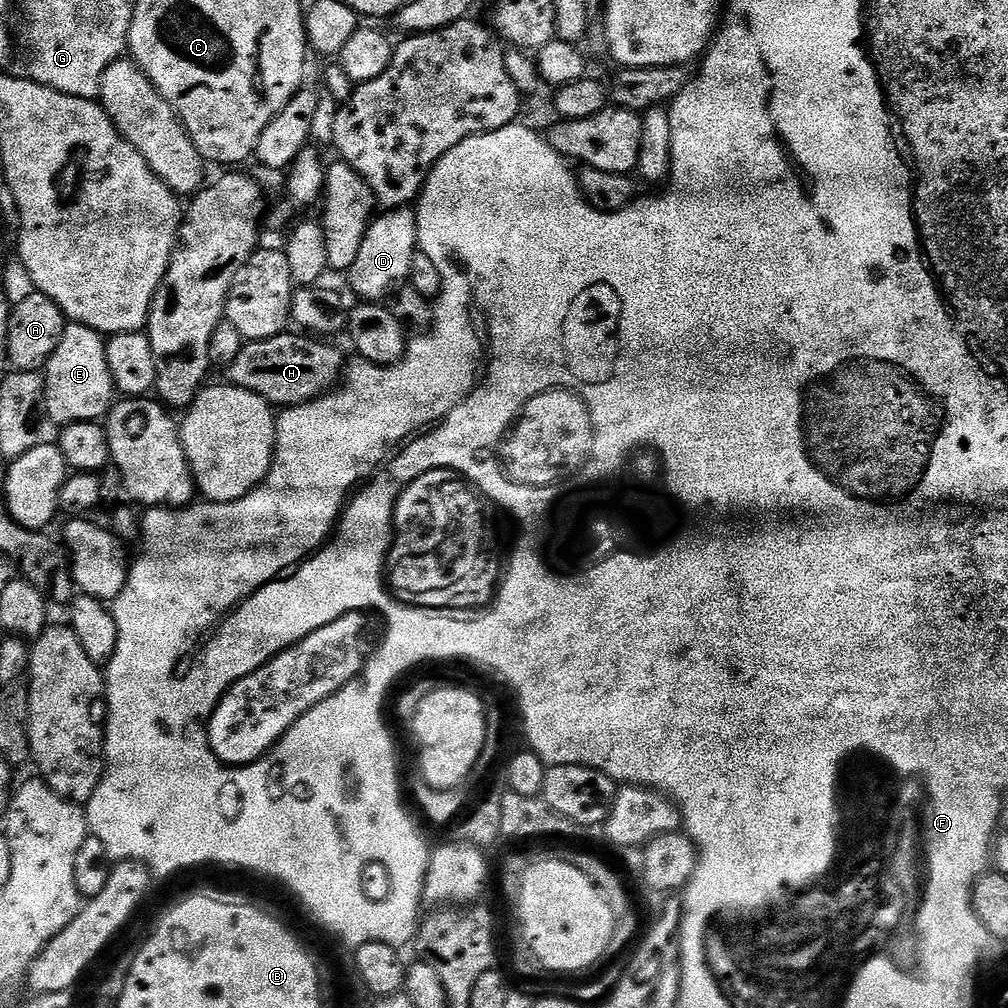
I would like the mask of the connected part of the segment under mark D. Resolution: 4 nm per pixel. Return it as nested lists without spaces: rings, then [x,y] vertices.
[[[411,207],[381,211],[368,225],[362,238],[362,247],[358,250],[358,258],[354,258],[354,266],[346,273],[349,286],[364,302],[380,302],[391,297],[393,291],[408,280],[410,262],[414,260],[419,243],[418,222]]]

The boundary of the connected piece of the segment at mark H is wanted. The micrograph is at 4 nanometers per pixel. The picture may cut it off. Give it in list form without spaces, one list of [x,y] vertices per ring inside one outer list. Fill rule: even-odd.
[[[285,330],[274,338],[245,343],[242,354],[226,370],[226,380],[229,385],[253,391],[272,406],[291,406],[316,400],[332,391],[341,383],[345,368],[346,359],[332,342]]]

